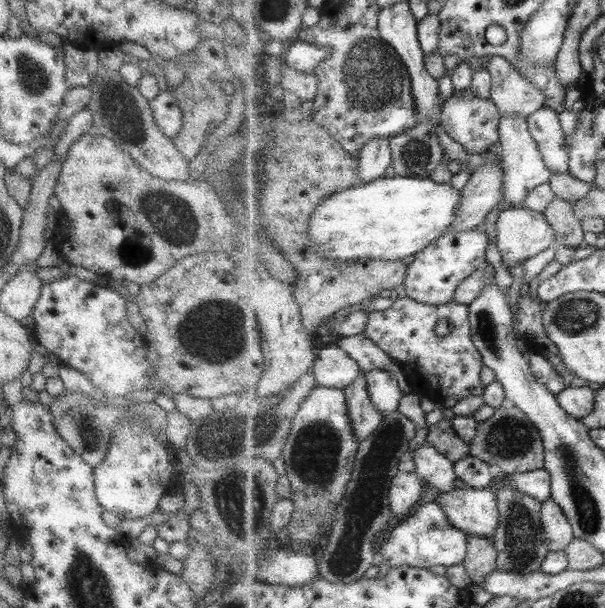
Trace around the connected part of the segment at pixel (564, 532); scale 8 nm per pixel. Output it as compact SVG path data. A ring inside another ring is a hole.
M552 499L542 504L542 518L549 550L565 550L575 539L574 530L565 512Z

